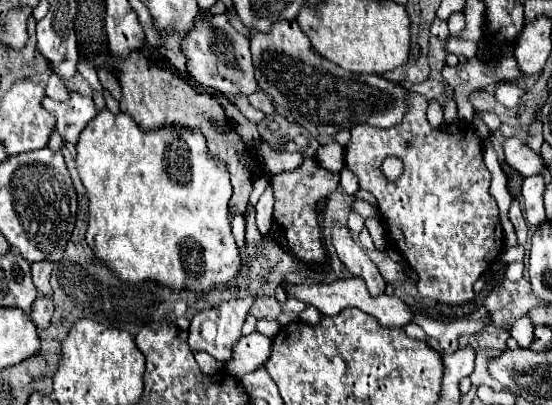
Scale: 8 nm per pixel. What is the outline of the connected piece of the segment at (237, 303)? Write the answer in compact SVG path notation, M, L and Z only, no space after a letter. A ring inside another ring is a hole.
M250 297L246 299L232 299L232 301L224 301L220 303L220 307L216 309L208 309L208 311L202 311L198 313L192 323L190 323L190 329L188 329L188 347L192 353L196 351L206 351L210 353L214 359L218 359L220 363L230 363L232 361L232 355L234 355L234 345L238 343L238 339L242 337L242 325L246 321L246 315L248 315L248 309L254 301ZM208 323L208 331L210 331L210 325L214 327L214 335L204 335L202 333L202 327Z

